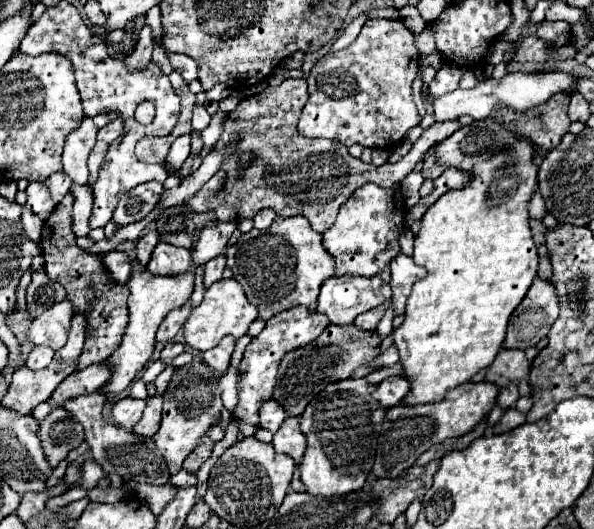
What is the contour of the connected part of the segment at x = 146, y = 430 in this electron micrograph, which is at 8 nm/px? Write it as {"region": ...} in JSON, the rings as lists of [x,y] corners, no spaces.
{"region":[[[154,394],[146,400],[146,410],[142,414],[142,420],[132,428],[132,432],[140,436],[154,436],[160,424],[160,416],[162,416],[162,396]]]}

